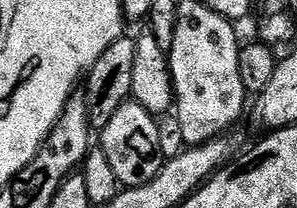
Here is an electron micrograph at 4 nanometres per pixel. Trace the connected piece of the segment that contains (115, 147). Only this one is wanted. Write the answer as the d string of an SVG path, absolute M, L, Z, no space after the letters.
M131 98L122 103L120 110L112 114L108 126L100 130L100 146L104 154L108 154L108 162L111 163L112 171L122 188L142 186L144 182L150 182L152 178L156 178L156 174L160 174L164 163L162 136L158 133L158 124L154 120L157 120L155 113Z

